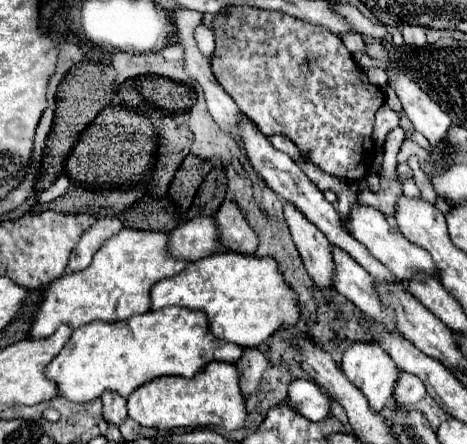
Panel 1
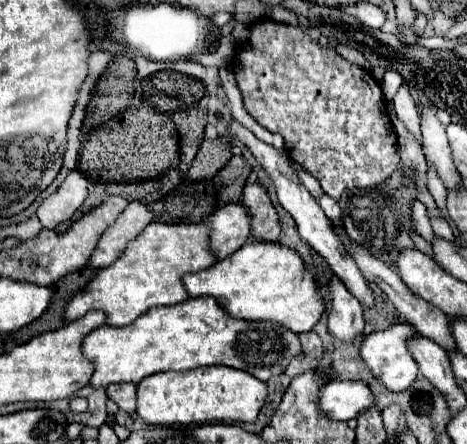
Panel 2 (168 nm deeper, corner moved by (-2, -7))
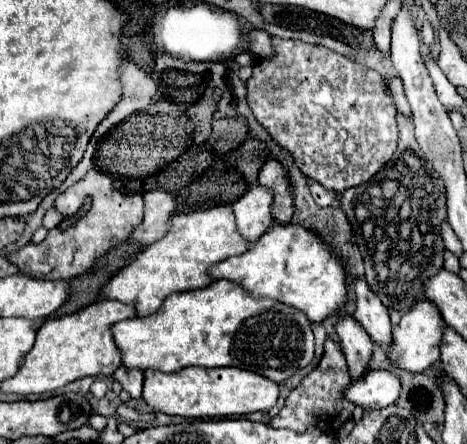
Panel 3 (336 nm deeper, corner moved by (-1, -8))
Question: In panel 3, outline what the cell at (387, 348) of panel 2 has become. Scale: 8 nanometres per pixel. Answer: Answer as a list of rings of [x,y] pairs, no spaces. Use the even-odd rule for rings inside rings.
[[[423,300],[419,304],[415,304],[397,326],[393,326],[393,340],[391,340],[391,350],[387,352],[387,358],[391,360],[393,366],[407,370],[409,374],[423,374],[427,368],[431,368],[437,360],[439,360],[439,352],[437,352],[437,340],[441,340],[441,314],[439,310]]]

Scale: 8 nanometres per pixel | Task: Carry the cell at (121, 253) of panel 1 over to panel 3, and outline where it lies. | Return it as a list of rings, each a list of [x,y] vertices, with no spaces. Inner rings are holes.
[[[215,206],[201,212],[177,214],[171,220],[171,230],[137,258],[111,276],[101,288],[99,300],[119,300],[135,306],[137,316],[149,316],[161,308],[163,300],[175,292],[189,292],[211,284],[207,268],[229,256],[247,250],[247,242],[235,230],[235,216],[229,206]]]

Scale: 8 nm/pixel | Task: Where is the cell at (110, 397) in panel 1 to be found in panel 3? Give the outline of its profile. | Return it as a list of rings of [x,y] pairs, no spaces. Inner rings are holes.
[[[117,368],[115,374],[113,374],[113,380],[117,380],[123,390],[133,398],[141,398],[141,388],[143,388],[143,372],[137,372],[137,370],[127,370],[127,368]]]

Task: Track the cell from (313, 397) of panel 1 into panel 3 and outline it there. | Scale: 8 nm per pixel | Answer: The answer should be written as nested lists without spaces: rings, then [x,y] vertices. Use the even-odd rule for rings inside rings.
[[[369,370],[351,382],[345,388],[343,396],[353,406],[359,406],[363,410],[379,410],[395,404],[401,392],[399,384],[399,378],[387,370]]]

